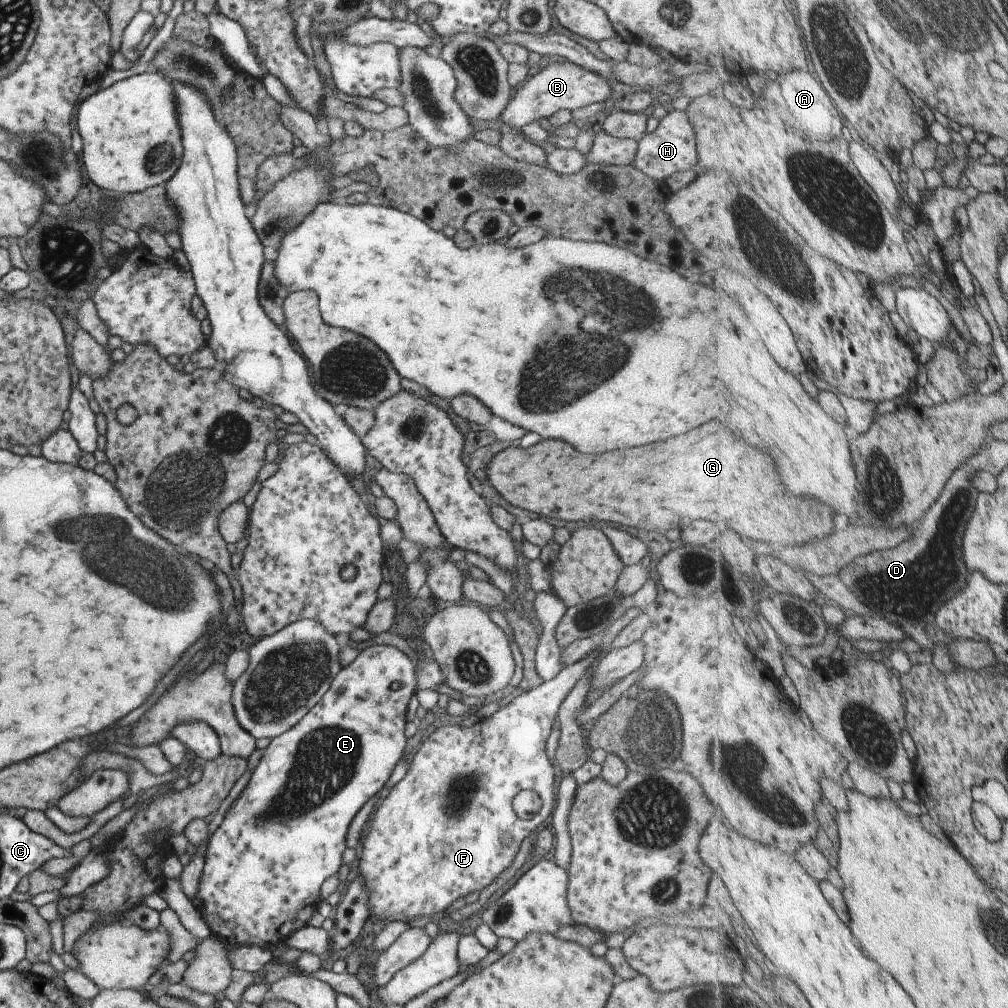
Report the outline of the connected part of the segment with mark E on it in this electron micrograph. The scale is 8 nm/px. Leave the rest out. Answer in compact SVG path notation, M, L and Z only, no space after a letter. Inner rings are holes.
M375 644L358 652L355 659L341 667L333 676L330 687L327 692L321 696L314 704L289 730L270 739L264 748L264 753L257 762L246 787L231 802L229 808L221 820L217 829L209 836L207 846L204 852L204 861L199 880L197 882L197 892L195 892L195 910L199 913L201 920L209 929L213 938L221 941L225 946L249 945L262 949L271 950L277 944L283 943L283 940L299 930L311 916L311 913L320 902L320 892L322 882L330 876L337 875L341 870L341 856L346 846L345 830L348 830L351 819L357 814L357 811L370 796L379 792L383 784L387 782L391 770L403 759L403 750L405 750L405 736L403 735L403 726L405 726L405 709L407 702L416 690L416 672L409 661L409 658L396 647L387 644ZM399 682L399 690L391 690L389 684Z

